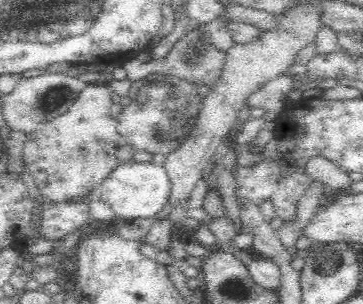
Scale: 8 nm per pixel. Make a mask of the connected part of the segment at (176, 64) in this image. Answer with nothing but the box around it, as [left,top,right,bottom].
[121,30,224,87]

